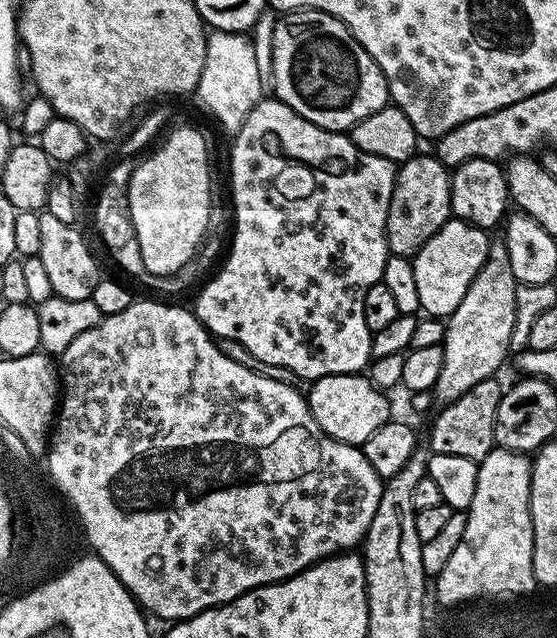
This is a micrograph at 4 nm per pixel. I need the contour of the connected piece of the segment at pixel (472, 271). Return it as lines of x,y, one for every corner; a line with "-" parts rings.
452,219
446,221
419,248
419,252
413,258
413,276
417,279
417,299
419,300
419,307
426,316
446,319
451,316
453,311
457,311
457,303
461,303
465,291
469,291
469,283
473,283
477,271
481,271
481,267
485,263
488,244
489,237
484,230
464,221

